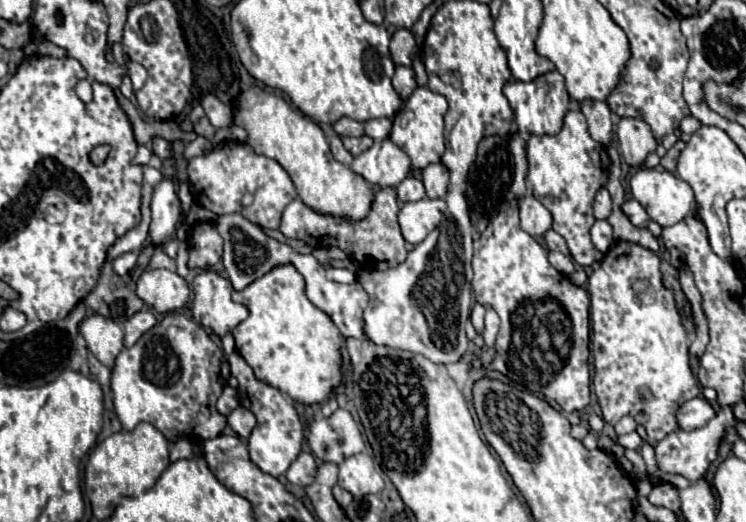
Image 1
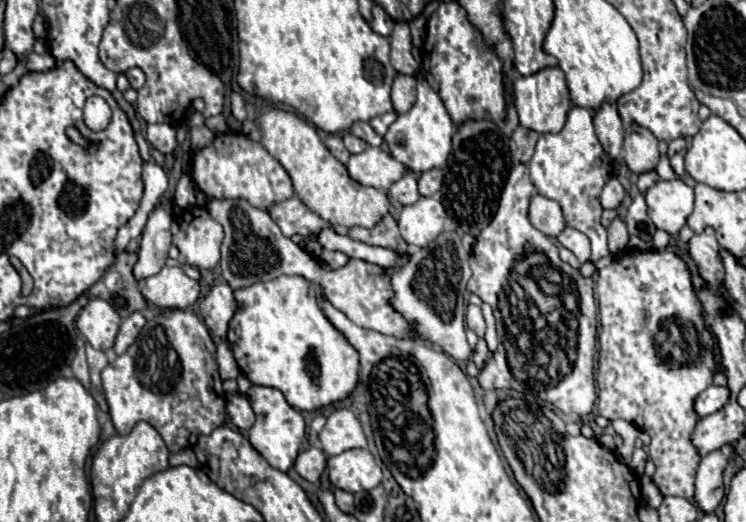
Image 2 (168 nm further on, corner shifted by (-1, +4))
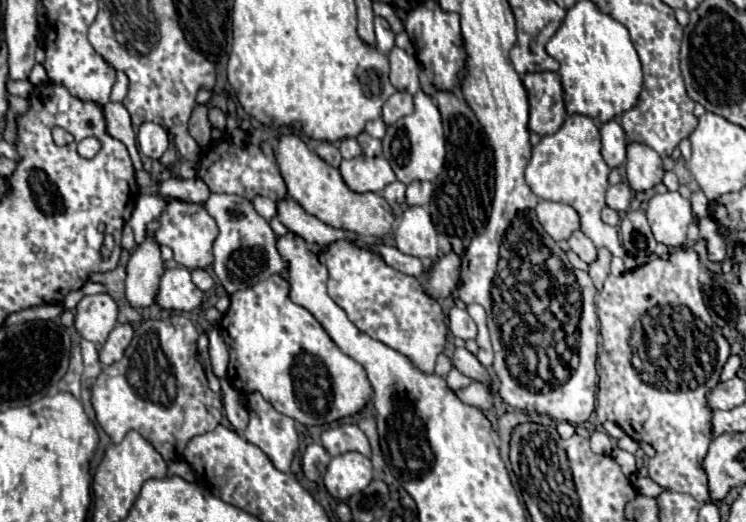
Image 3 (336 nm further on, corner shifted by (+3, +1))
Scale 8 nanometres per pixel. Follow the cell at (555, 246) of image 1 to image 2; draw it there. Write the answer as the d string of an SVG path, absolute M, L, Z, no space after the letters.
M566 227L556 239L560 245L570 249L578 257L580 263L586 263L590 259L590 241L588 241L588 237L584 237L584 233L580 233L572 227Z

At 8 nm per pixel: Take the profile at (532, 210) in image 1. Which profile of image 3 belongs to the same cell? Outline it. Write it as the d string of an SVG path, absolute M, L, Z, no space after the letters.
M540 200L536 206L536 214L544 230L556 240L568 240L572 232L580 228L580 216L572 206Z

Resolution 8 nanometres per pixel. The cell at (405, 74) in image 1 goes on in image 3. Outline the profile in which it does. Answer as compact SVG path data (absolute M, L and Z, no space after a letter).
M394 92L386 104L384 104L384 114L382 120L386 126L392 126L396 120L408 116L414 112L414 102L408 92Z

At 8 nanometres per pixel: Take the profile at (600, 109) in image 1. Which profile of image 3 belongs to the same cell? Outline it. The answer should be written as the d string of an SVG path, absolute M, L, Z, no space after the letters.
M616 120L606 122L600 128L602 134L602 156L610 168L618 168L626 162L626 146L628 138L622 130L622 126Z

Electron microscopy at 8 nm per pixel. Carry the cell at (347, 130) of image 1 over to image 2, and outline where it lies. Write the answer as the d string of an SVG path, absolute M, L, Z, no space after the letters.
M356 121L352 127L350 127L350 133L354 133L356 137L364 139L368 145L380 145L382 143L382 137L376 135L376 131L370 127L370 123L366 121Z

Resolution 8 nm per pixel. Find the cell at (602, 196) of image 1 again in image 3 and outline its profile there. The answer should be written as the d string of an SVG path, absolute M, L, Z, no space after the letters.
M620 182L620 184L616 184L616 186L610 186L610 188L608 188L606 204L608 204L610 208L614 208L616 212L624 214L624 212L628 210L628 206L630 206L630 200L632 200L632 190L630 190L630 186L628 186L628 184Z

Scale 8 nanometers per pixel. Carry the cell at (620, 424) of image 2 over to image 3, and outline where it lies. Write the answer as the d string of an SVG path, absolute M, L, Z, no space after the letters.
M614 450L614 452L612 452L612 458L620 464L622 472L624 472L628 478L632 478L632 480L634 480L634 476L636 476L634 456L632 456L630 452L626 452L626 450Z

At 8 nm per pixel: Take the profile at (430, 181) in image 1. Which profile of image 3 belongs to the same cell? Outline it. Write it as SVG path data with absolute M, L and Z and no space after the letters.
M412 182L406 188L406 202L410 206L426 206L432 198L432 184L430 182Z

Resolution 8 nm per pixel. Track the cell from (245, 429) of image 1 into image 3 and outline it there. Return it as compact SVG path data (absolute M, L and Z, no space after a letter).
M220 380L222 384L222 400L224 400L224 410L226 410L226 416L230 420L230 424L234 426L234 430L238 434L244 432L244 428L248 426L248 410L244 404L240 404L240 394L230 386L228 380Z

